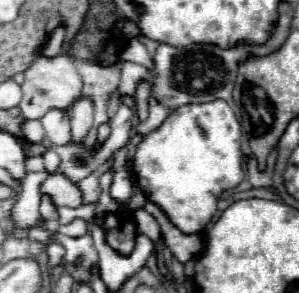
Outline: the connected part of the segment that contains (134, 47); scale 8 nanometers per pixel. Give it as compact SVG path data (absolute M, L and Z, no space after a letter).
M133 38L133 40L129 40L129 44L127 44L127 46L125 46L125 50L121 52L121 58L123 58L123 60L131 60L131 62L135 62L135 64L145 66L145 68L151 72L151 76L153 76L153 60L151 60L151 56L147 54L145 46L143 46L141 42L137 42L135 38Z

